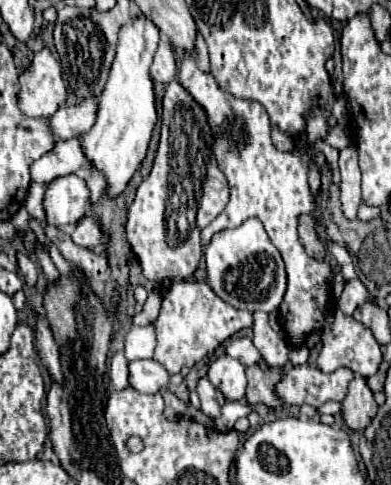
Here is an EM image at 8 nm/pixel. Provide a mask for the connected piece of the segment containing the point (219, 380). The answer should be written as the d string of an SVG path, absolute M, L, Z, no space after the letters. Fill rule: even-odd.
M221 356L211 362L207 378L217 386L227 400L243 400L247 390L247 376L245 366L229 356Z

